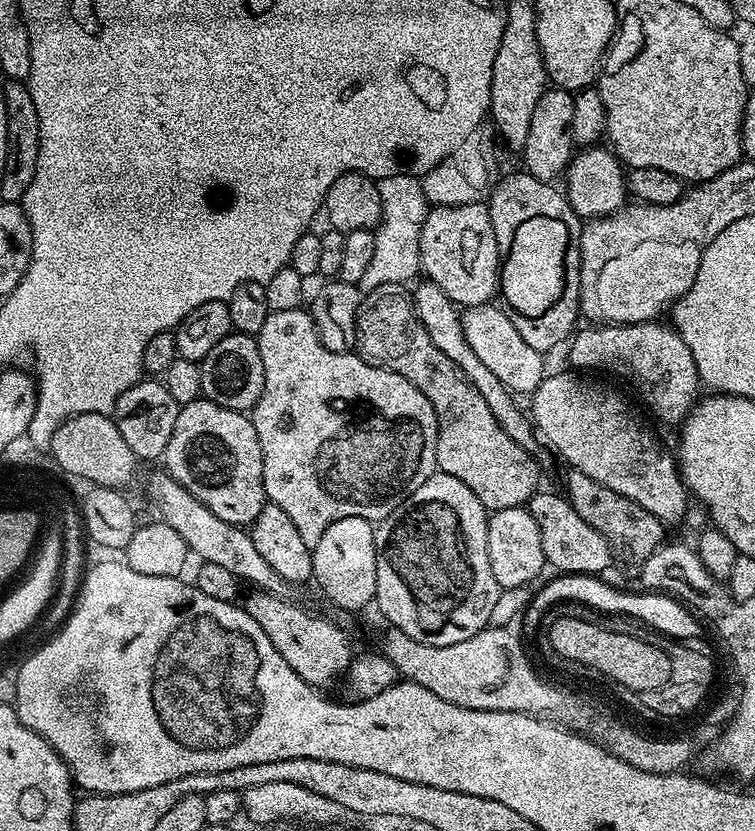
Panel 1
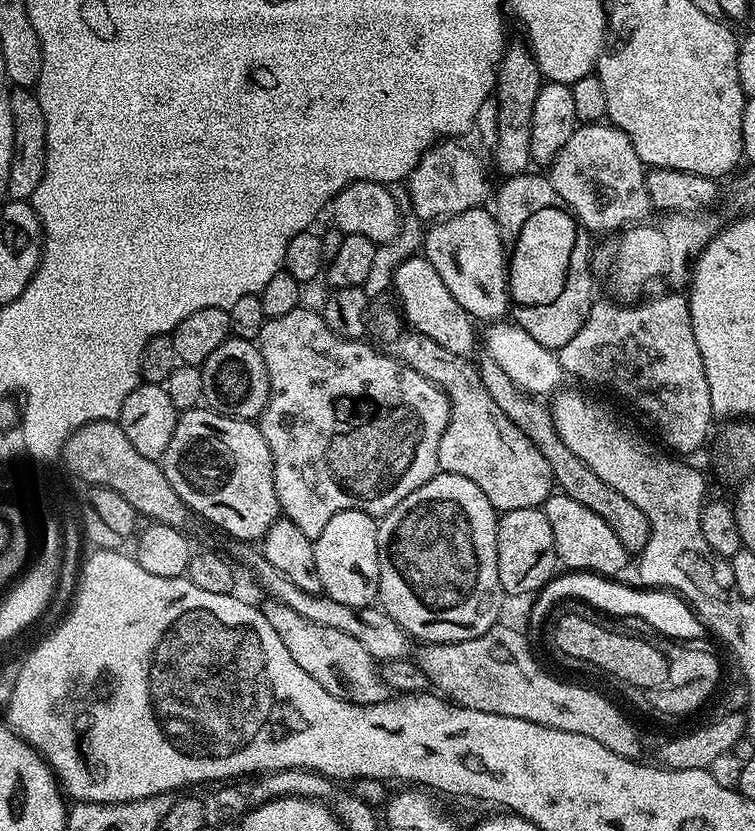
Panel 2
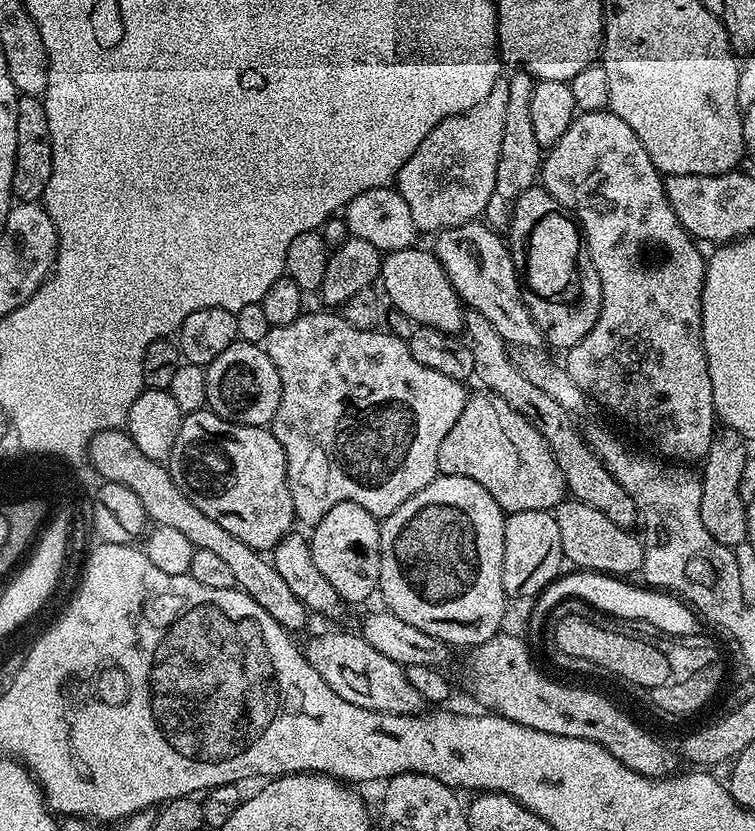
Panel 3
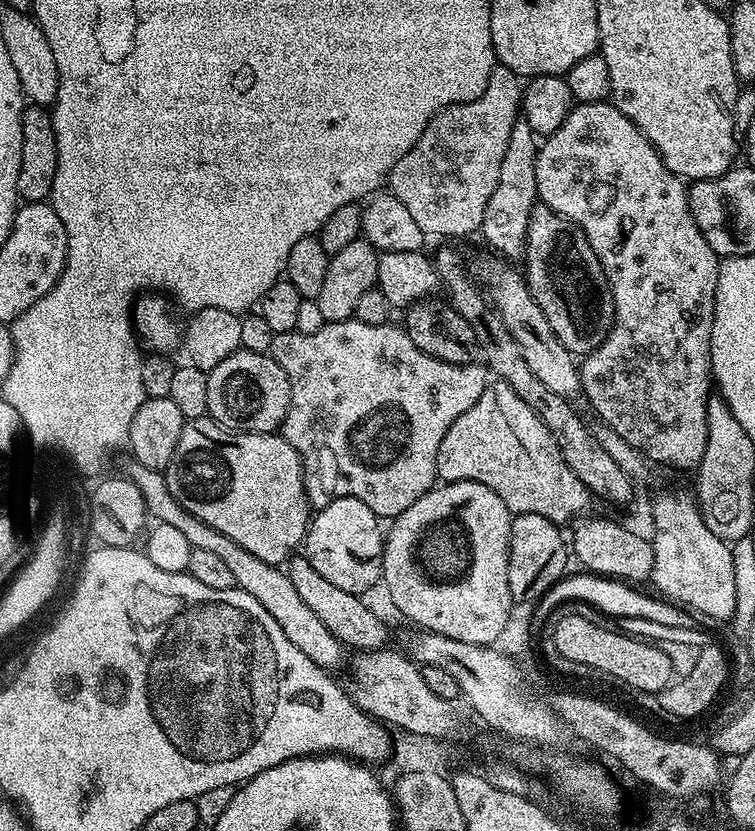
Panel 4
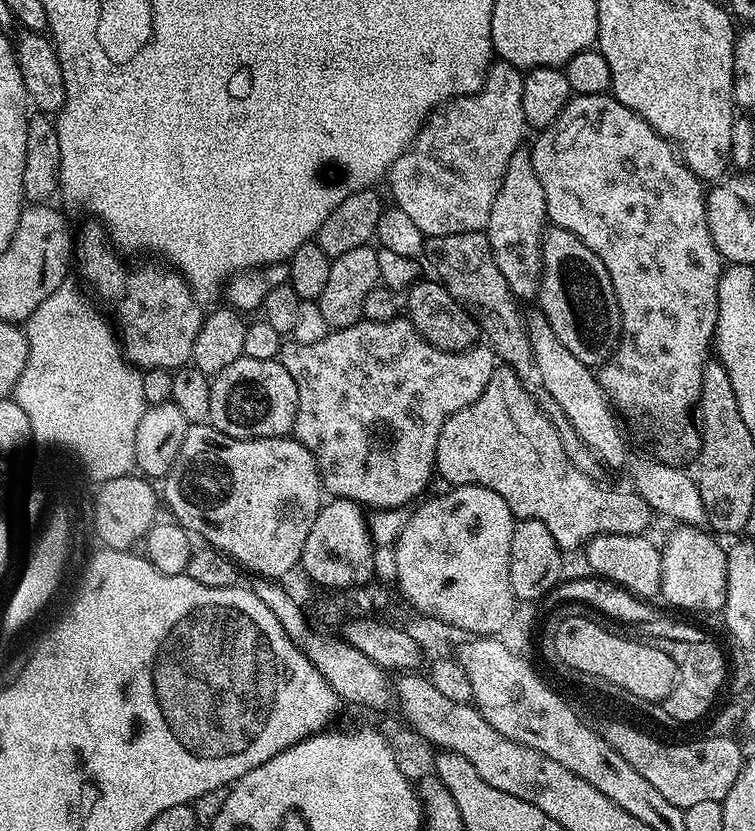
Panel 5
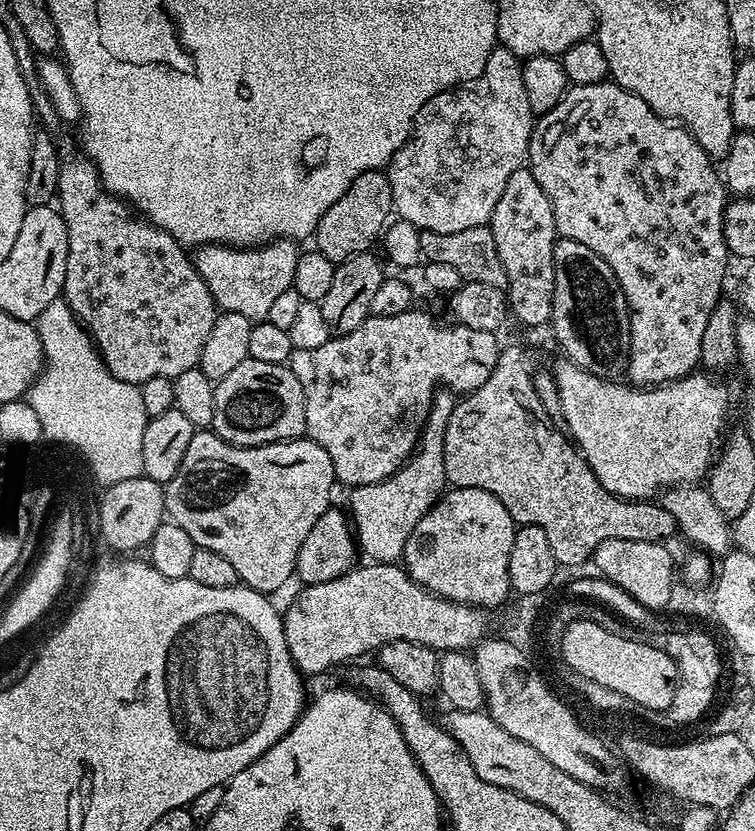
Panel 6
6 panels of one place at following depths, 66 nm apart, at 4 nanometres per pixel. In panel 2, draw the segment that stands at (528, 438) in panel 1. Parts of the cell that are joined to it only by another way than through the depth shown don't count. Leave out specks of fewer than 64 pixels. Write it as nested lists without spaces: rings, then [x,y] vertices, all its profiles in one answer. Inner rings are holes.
[[[415,254],[403,261],[395,270],[393,291],[402,304],[400,306],[405,321],[411,323],[411,329],[430,338],[436,345],[442,346],[448,353],[458,358],[468,358],[476,346],[474,342],[474,322],[468,312],[458,305],[437,270],[423,255]]]

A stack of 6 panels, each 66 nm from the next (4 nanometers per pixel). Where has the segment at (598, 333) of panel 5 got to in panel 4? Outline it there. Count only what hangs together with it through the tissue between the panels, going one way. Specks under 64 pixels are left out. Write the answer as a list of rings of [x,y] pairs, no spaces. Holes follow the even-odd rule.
[[[537,203],[536,207],[532,209],[532,217],[528,223],[528,246],[522,257],[522,265],[523,264],[524,268],[522,267],[522,272],[527,279],[530,294],[534,298],[534,302],[538,302],[538,306],[542,310],[546,322],[550,322],[550,330],[554,330],[554,334],[558,334],[562,346],[566,346],[566,350],[573,354],[587,354],[593,352],[593,350],[608,336],[608,331],[612,329],[614,302],[612,301],[612,288],[608,284],[604,268],[600,265],[600,259],[594,254],[594,250],[590,246],[590,242],[584,236],[583,232],[575,226],[570,227],[569,221],[565,220],[564,217],[560,216],[554,210],[550,210],[544,204]]]

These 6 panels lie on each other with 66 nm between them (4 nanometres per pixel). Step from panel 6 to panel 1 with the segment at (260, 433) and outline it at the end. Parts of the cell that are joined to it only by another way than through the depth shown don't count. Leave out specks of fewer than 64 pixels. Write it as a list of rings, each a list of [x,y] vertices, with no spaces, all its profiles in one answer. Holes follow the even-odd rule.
[[[229,332],[206,358],[199,361],[202,374],[202,396],[205,400],[212,400],[231,412],[241,414],[251,413],[258,398],[264,393],[264,371],[262,370],[262,354],[258,354],[255,335]]]

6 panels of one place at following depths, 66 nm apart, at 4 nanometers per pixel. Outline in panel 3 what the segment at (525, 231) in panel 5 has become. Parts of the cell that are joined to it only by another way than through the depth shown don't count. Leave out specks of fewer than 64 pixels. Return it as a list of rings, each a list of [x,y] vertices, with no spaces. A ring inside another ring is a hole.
[[[519,70],[511,73],[512,80],[507,81],[506,94],[506,130],[502,130],[502,150],[498,162],[498,174],[494,178],[494,194],[486,202],[482,220],[489,228],[507,229],[512,220],[512,205],[527,188],[537,183],[542,167],[542,149],[534,138],[534,126],[530,122],[530,94],[534,83],[533,77]]]

